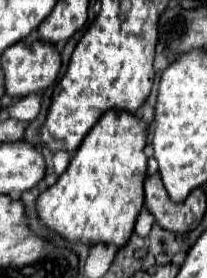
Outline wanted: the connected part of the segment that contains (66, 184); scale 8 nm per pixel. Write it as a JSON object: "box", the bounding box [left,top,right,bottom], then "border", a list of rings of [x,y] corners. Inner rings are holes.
{"box":[36,112,146,250],"border":[[[106,112],[84,138],[78,152],[72,156],[66,172],[54,186],[42,192],[36,200],[36,212],[44,228],[68,240],[70,244],[106,244],[120,250],[134,232],[134,222],[144,206],[144,178],[146,178],[146,128],[128,112]]]}

